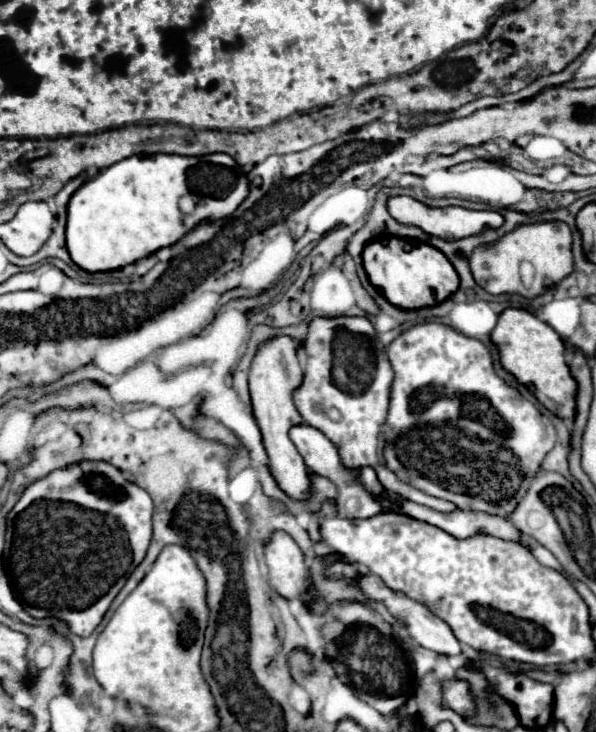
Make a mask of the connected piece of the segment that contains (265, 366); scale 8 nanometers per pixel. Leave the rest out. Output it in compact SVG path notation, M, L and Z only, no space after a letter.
M275 337L261 345L257 351L251 373L249 373L249 391L253 401L253 415L257 419L257 425L263 435L263 445L269 455L271 473L277 481L277 485L297 501L309 499L309 485L311 485L311 473L307 471L307 465L299 451L295 449L293 441L289 439L289 429L295 425L303 425L303 417L295 407L293 393L301 385L303 373L297 359L297 347L289 337Z

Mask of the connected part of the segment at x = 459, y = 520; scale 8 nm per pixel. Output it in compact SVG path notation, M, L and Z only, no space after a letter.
M385 489L383 493L387 493L387 497L393 503L393 507L389 511L399 513L399 515L407 515L407 517L413 517L413 519L419 519L419 521L425 521L429 525L435 525L435 527L447 531L449 535L453 535L457 539L467 539L467 537L475 537L475 535L491 535L491 537L499 537L499 539L515 541L515 543L523 545L521 531L511 523L511 519L507 515L489 515L489 513L483 513L483 511L467 511L467 509L455 509L451 513L439 513L439 511L433 511L433 509L429 509L425 505L413 503L413 501L409 501L409 499L405 499L399 493L393 493L389 489Z

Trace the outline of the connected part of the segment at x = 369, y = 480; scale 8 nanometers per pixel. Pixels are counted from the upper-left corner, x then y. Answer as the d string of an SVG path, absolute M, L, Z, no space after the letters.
M363 467L361 469L361 483L373 495L381 495L381 491L383 491L383 485L379 483L379 479L377 479L377 475L375 475L375 471L371 467Z

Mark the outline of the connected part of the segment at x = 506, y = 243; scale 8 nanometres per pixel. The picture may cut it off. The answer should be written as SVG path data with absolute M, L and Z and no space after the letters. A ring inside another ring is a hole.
M537 223L537 225L521 225L515 231L503 235L491 247L475 249L471 257L471 273L475 283L483 287L491 295L517 293L527 299L535 299L545 293L545 289L557 285L561 279L573 273L573 255L571 255L571 231L565 223ZM519 263L531 263L535 269L535 281L527 289L519 279Z

